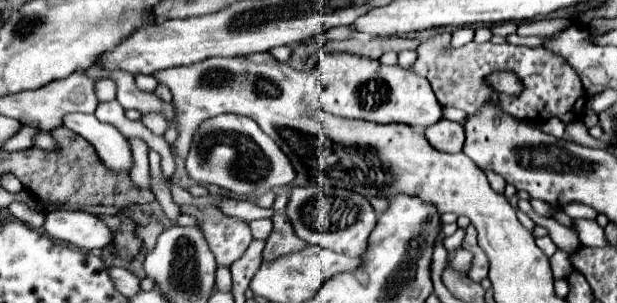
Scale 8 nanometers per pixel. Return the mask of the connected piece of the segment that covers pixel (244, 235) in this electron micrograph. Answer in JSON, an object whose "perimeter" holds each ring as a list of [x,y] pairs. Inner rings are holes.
{"perimeter":[[[180,207],[182,213],[198,219],[204,237],[219,266],[230,267],[244,255],[252,241],[250,225],[238,217],[228,217],[216,207]]]}

